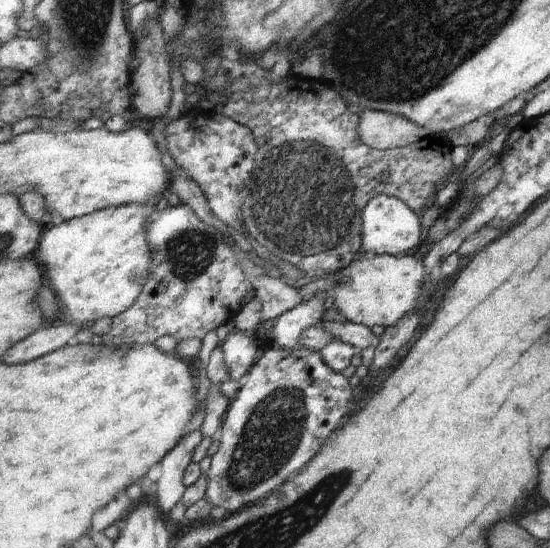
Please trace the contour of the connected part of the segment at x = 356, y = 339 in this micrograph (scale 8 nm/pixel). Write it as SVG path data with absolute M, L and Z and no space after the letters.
M323 317L323 321L319 321L323 325L323 329L329 329L329 333L335 339L341 342L353 345L361 351L365 351L367 347L379 347L382 335L375 335L369 327L362 324L355 324L352 322L335 323L335 321L327 321Z

